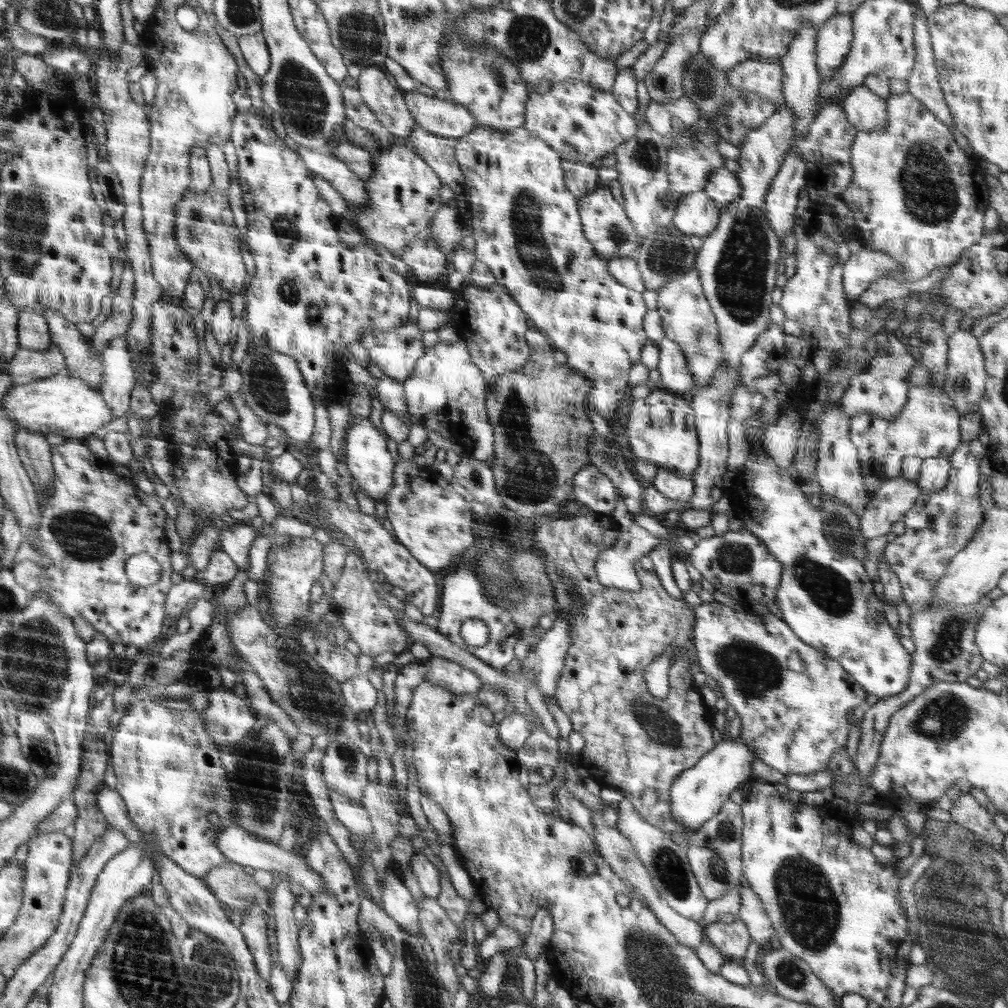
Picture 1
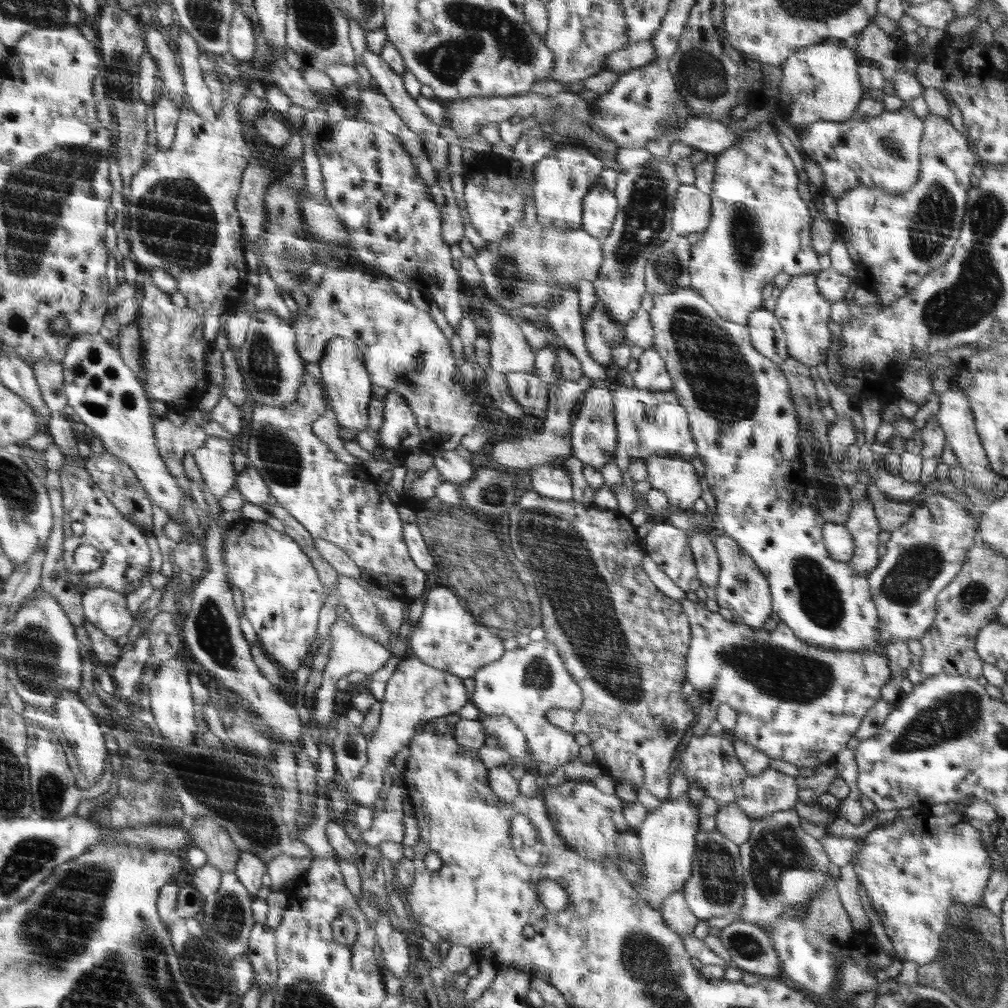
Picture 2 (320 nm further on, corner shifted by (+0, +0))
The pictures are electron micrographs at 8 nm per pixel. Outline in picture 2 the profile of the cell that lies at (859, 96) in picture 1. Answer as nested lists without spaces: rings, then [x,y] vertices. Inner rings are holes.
[[[904,105],[902,109],[885,110],[870,118],[809,124],[801,142],[804,155],[822,168],[824,188],[837,201],[844,193],[859,187],[878,187],[890,194],[908,192],[918,181],[922,135],[923,120],[916,117],[909,105]]]

